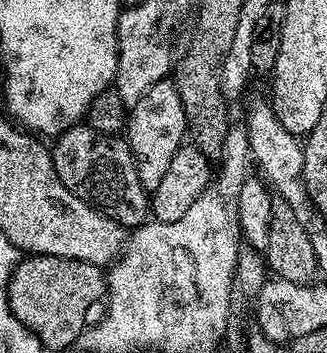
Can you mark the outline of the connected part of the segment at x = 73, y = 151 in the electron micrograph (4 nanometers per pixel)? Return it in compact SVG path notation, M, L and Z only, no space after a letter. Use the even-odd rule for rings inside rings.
M80 123L58 134L50 150L61 183L65 183L65 187L86 205L93 206L124 227L138 227L148 220L149 191L141 187L131 148L122 136L98 133L90 125Z

